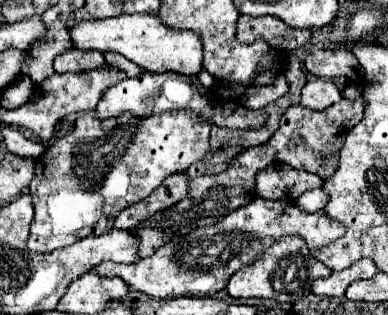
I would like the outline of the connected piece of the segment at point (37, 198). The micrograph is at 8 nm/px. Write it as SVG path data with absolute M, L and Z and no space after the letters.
M189 109L149 115L145 119L131 115L129 111L109 119L97 119L91 111L81 113L75 121L75 129L69 135L57 139L57 143L47 147L47 151L35 159L35 175L33 183L29 185L35 217L31 223L27 247L37 253L51 253L79 241L81 237L101 235L113 229L115 215L123 207L145 199L153 189L161 185L167 175L181 173L193 163L205 159L209 153L209 131L211 121Z

